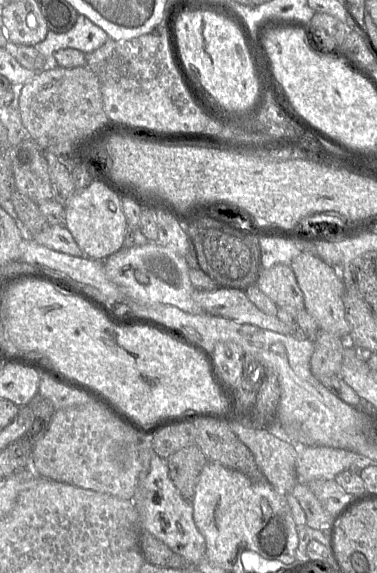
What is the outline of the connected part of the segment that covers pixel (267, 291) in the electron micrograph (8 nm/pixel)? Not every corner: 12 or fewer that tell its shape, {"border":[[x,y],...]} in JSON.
{"border":[[290,265],[261,270],[256,285],[277,307],[304,309]]}

